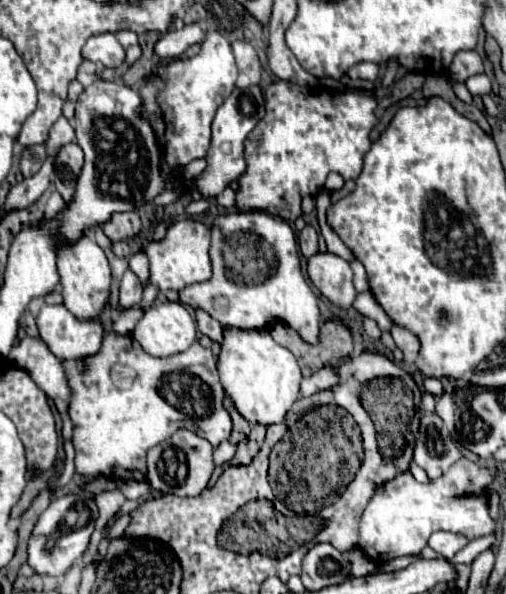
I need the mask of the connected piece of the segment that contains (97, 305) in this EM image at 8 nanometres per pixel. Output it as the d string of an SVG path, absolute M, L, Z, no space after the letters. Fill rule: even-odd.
M86 236L72 246L62 246L58 252L58 272L64 294L64 306L80 320L98 318L110 300L110 280L112 280L104 250Z

